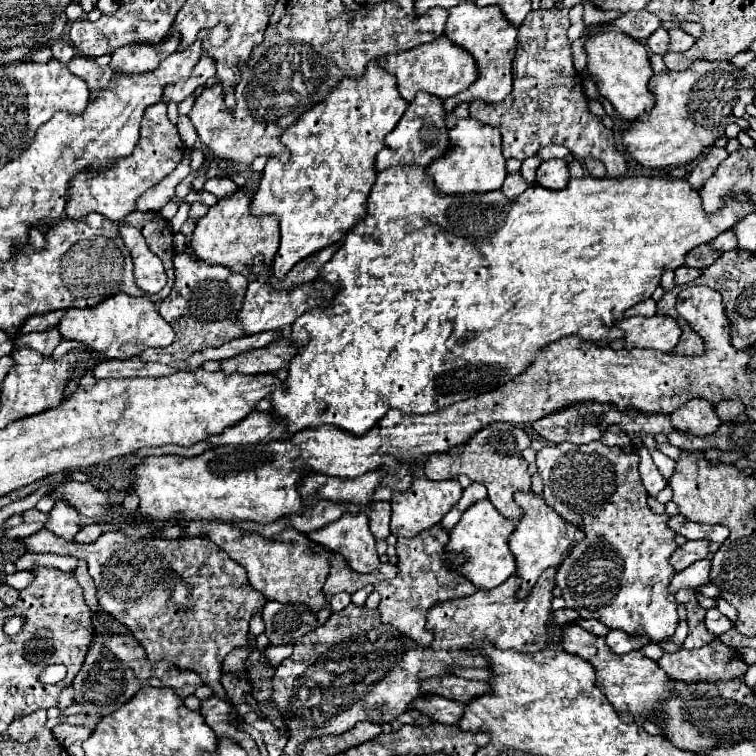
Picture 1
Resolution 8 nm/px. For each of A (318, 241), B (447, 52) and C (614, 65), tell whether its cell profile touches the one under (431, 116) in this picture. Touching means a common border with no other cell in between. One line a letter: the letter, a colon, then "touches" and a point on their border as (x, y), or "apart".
A: touches (387, 134)
B: touches (428, 93)
C: apart

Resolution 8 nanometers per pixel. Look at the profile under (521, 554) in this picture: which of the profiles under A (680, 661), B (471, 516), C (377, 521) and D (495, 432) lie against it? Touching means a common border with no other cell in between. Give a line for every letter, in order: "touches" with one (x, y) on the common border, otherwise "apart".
A: apart
B: touches (511, 549)
C: apart
D: touches (517, 503)

